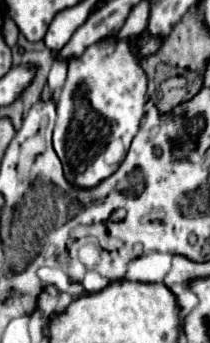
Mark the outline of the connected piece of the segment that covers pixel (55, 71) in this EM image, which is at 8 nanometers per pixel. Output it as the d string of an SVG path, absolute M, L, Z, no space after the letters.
M55 61L49 71L49 79L47 79L47 85L53 91L53 101L55 101L55 97L59 97L59 91L65 83L65 77L67 77L67 61Z

